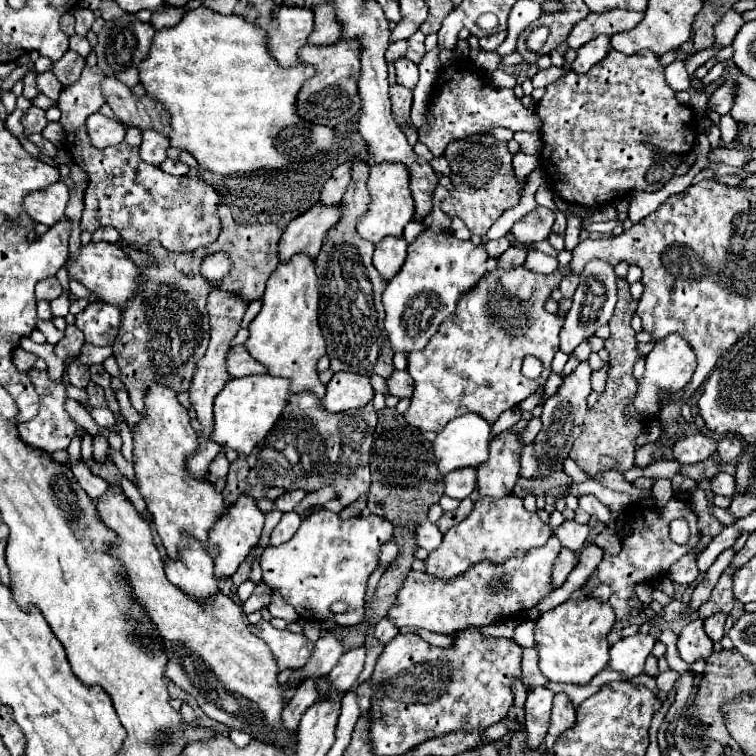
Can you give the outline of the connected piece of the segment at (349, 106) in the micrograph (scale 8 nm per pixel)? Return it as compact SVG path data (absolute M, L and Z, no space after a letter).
M342 39L332 45L304 45L304 49L300 49L300 59L316 67L316 75L310 81L306 81L298 93L300 117L328 127L336 127L358 117L362 105L358 93L360 51L362 51L360 39Z

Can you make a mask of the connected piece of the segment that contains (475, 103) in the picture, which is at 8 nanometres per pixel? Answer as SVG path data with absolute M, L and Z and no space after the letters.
M454 61L452 67L446 67L440 73L436 93L430 99L428 111L432 113L434 121L424 123L418 129L418 135L420 141L426 143L428 149L434 153L434 157L440 157L452 139L468 137L472 133L484 133L492 127L508 127L512 131L540 129L540 117L536 117L534 111L526 109L520 99L514 97L512 89L494 89L490 83L482 81L474 73L466 73L466 69L462 71L460 61Z

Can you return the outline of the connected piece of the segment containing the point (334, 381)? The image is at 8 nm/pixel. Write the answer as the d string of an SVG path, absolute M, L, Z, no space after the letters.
M334 373L330 383L326 385L326 395L322 405L328 411L348 411L360 409L374 399L374 389L370 385L370 377L358 373Z

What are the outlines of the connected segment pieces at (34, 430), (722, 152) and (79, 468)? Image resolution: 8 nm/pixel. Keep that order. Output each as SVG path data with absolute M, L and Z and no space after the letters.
M32 367L32 369L28 371L28 379L32 381L34 389L36 389L38 395L40 395L40 411L38 411L38 415L36 415L34 419L30 419L30 421L26 421L26 423L18 423L18 433L20 433L20 437L22 437L26 443L30 443L30 445L34 445L34 447L38 447L38 449L42 449L42 451L46 451L46 453L54 453L54 451L58 451L58 449L66 449L68 443L70 443L74 437L84 439L86 429L80 427L80 425L66 413L66 409L64 409L64 403L66 403L66 399L68 399L68 395L66 395L66 383L64 383L62 379L60 379L60 381L50 381L50 379L48 379L48 373L46 373L46 371L40 371L40 369L36 369L36 367Z
M718 147L716 151L710 151L708 153L708 159L710 161L716 161L716 163L726 163L726 165L734 165L734 167L744 167L748 161L750 161L750 151L748 149L722 149Z
M68 463L68 467L72 469L74 477L78 477L80 487L82 487L94 501L98 501L98 499L110 489L110 485L108 485L102 477L92 475L92 471L90 471L84 463L78 463L78 465L70 465L70 463Z

